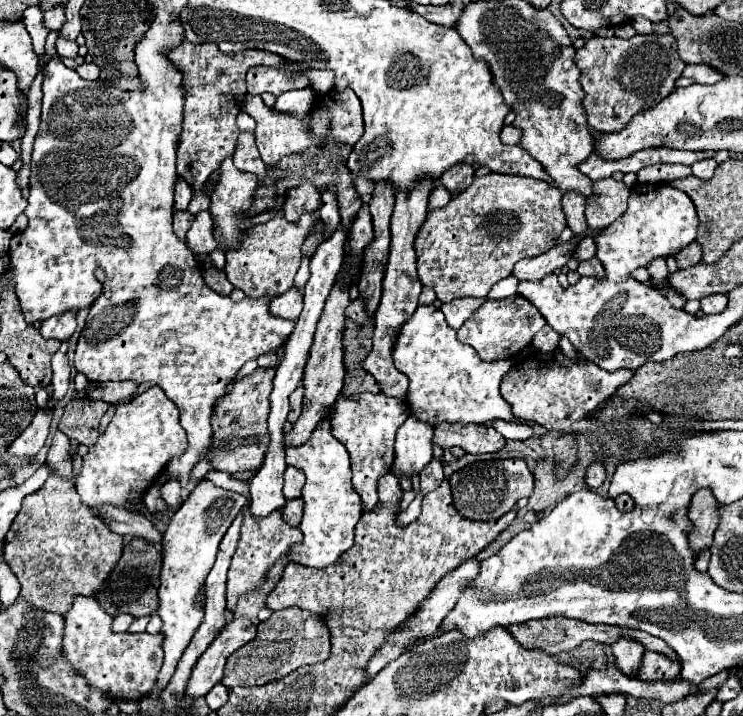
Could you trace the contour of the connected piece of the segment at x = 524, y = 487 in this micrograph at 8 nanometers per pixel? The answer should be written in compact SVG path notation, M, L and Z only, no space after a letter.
M523 459L475 461L475 463L455 471L451 475L449 483L451 483L453 503L455 503L457 511L471 521L499 519L507 511L511 511L521 497L529 497L533 493L533 475Z

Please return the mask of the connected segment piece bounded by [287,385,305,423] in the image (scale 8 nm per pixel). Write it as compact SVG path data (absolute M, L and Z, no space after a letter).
M303 385L301 387L297 387L297 391L293 391L293 395L289 397L289 401L291 401L291 411L289 411L289 423L295 423L297 421L297 417L301 415L301 405L303 405L303 393L305 393L305 389L303 389Z

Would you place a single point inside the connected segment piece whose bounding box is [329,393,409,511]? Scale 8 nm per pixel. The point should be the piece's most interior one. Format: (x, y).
(367, 429)

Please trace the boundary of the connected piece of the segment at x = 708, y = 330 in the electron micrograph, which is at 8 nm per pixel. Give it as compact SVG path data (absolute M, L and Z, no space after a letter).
M641 183L631 189L629 207L621 219L595 235L595 257L603 263L607 277L581 277L577 285L563 289L557 275L539 281L521 281L519 293L533 303L545 321L567 335L581 355L605 371L639 369L647 361L667 361L677 353L705 349L725 333L725 311L719 315L693 317L675 309L657 289L631 279L631 271L645 267L655 257L675 255L695 241L697 213L693 201L669 185Z

